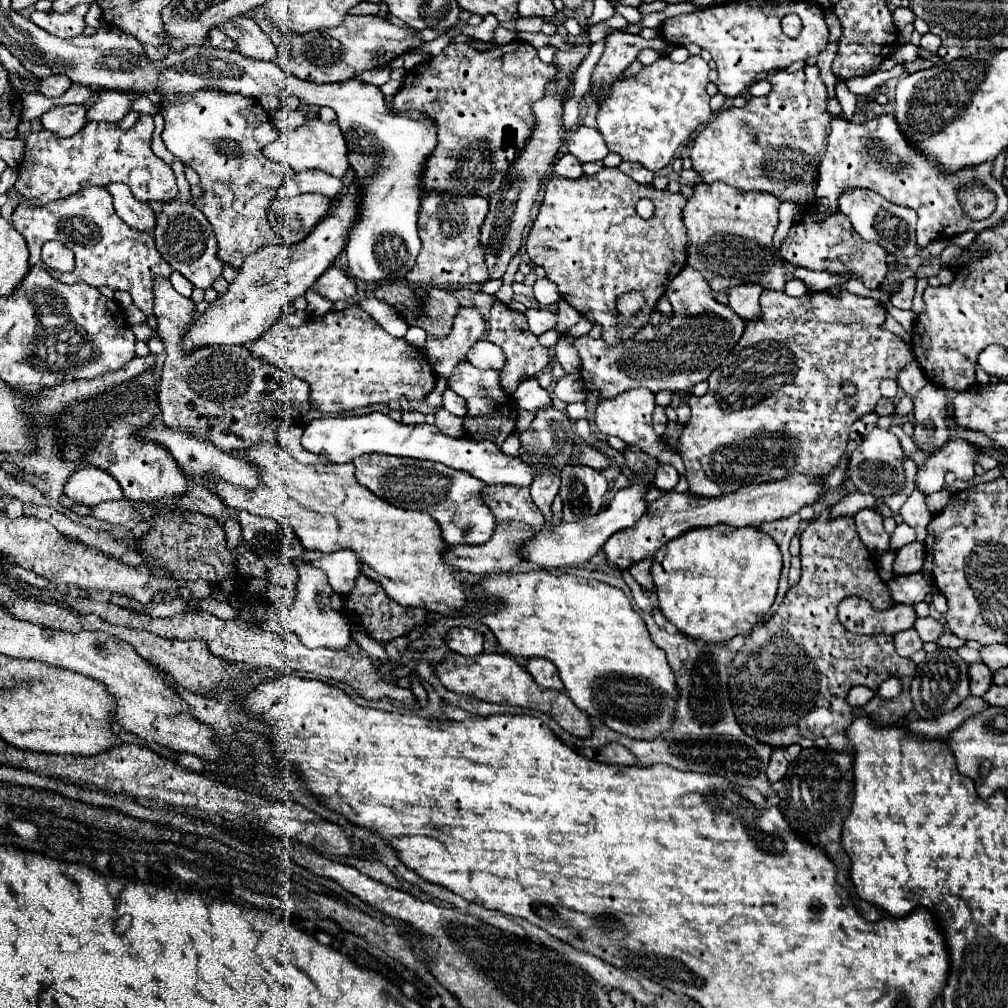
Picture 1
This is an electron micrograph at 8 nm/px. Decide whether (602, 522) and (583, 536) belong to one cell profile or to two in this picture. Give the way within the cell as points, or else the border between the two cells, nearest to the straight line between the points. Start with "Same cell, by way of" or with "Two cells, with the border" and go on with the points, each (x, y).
Same cell, by way of (592, 528)

